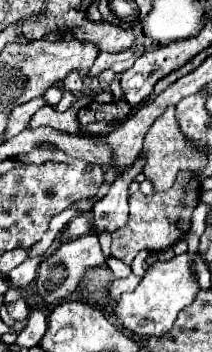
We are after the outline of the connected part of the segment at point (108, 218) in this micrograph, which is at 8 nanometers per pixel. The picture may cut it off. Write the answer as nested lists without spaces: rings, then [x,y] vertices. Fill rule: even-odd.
[[[144,159],[136,161],[136,169],[128,173],[128,177],[120,177],[120,181],[114,181],[110,185],[108,195],[94,205],[92,211],[92,233],[114,233],[116,229],[124,227],[128,221],[128,185],[140,173],[140,165],[144,165]]]

